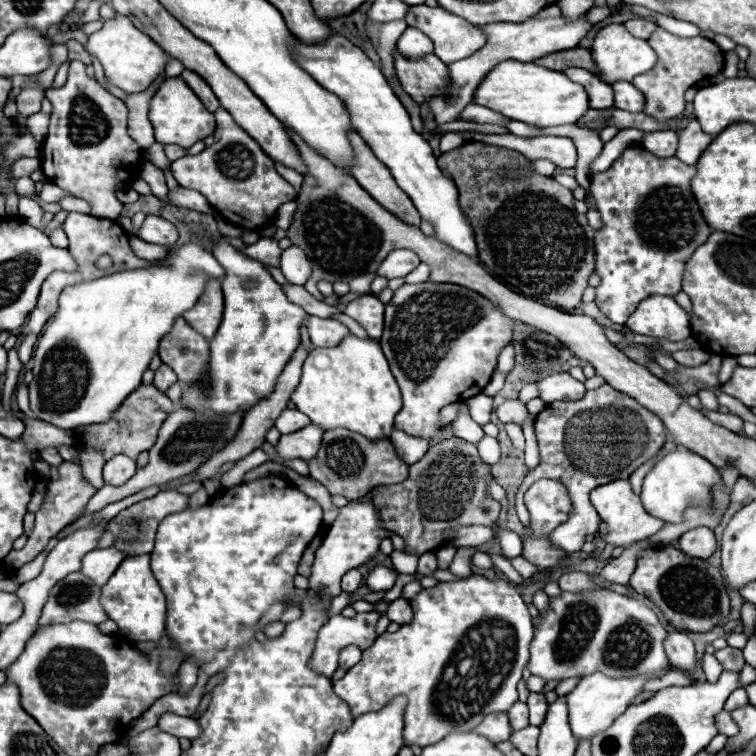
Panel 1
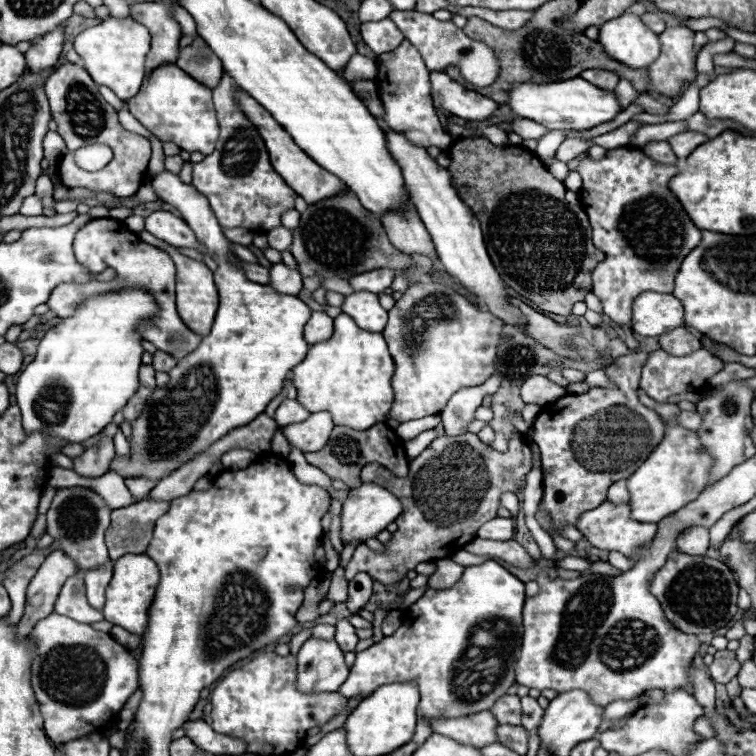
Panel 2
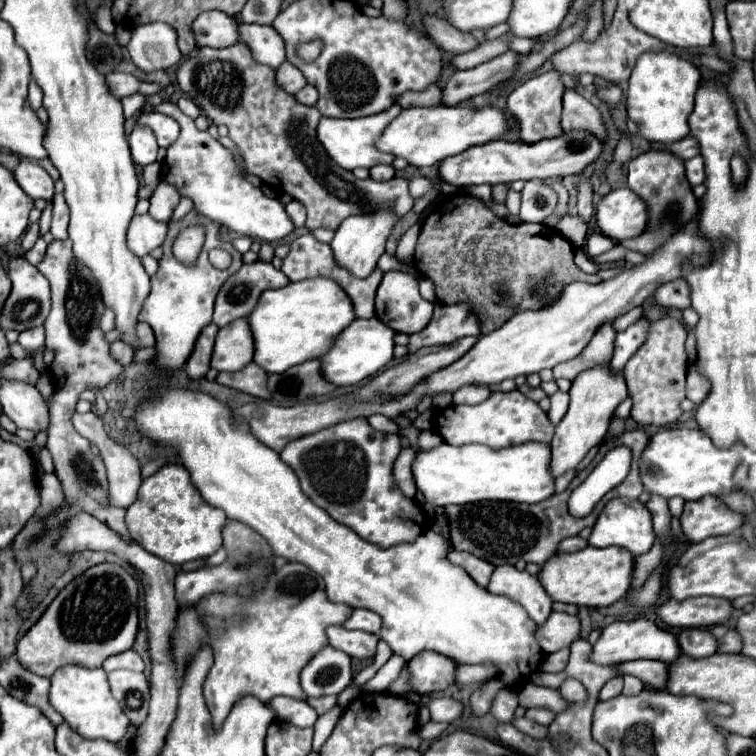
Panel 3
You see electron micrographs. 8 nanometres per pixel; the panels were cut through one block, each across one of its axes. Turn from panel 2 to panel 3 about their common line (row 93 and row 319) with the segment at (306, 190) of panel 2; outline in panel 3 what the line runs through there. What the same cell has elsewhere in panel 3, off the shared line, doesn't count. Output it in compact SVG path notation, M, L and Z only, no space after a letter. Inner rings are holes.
M238 318L218 330L210 368L216 368L218 372L236 372L242 370L248 362L252 362L252 356L252 332L248 328L246 318Z

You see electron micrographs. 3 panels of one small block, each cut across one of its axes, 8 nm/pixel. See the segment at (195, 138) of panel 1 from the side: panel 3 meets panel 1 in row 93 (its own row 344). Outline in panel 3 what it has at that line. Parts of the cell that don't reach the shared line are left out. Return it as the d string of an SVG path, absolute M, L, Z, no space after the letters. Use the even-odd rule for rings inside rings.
M190 210L182 220L168 222L168 236L162 244L164 254L158 260L158 272L150 278L152 290L138 316L138 320L148 322L156 334L156 348L158 348L156 364L158 366L172 370L172 368L180 368L188 360L200 330L212 322L212 306L214 306L214 298L216 298L220 286L242 266L242 254L238 250L234 250L234 246L230 242L218 240L220 230L222 230L222 226L216 226L216 222L208 222L208 218L204 218L202 214L196 214L196 210ZM188 224L202 224L206 228L206 242L192 266L178 262L172 254L172 242L176 238L176 234L182 230L182 226L188 226ZM212 248L224 248L232 254L232 264L228 270L216 270L208 262L208 252Z

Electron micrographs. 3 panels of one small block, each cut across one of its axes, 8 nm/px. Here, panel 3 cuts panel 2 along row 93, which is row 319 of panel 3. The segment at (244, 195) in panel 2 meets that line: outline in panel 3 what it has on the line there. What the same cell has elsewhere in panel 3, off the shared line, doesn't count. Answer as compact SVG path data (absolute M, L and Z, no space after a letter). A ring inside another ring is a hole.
M242 264L242 268L220 288L212 322L222 328L236 318L248 316L266 288L280 288L288 282L290 280L272 264Z

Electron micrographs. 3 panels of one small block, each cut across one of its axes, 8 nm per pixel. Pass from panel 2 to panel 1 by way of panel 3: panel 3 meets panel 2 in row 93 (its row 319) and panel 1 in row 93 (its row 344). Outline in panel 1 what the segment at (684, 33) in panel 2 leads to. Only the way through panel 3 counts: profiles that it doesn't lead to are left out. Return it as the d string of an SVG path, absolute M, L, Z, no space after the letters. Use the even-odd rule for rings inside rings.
M656 26L656 30L652 32L652 36L648 38L648 44L654 48L654 52L658 54L658 62L652 70L648 70L646 74L640 74L632 80L632 84L644 94L646 98L646 108L644 114L652 116L656 122L666 124L668 120L680 116L684 112L684 92L698 80L702 80L704 76L714 76L722 70L722 50L702 38L702 36L694 36L694 38L680 38L674 36L670 32L666 32L664 28Z

